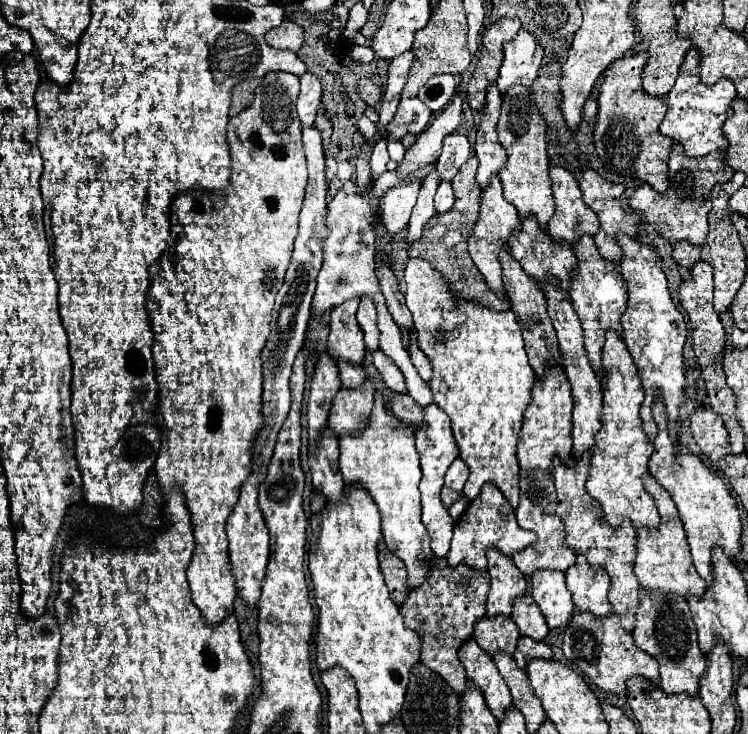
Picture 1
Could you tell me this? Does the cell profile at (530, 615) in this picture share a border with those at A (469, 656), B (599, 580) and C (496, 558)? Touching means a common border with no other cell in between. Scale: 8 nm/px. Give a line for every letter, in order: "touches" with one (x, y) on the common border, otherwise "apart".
A: apart
B: apart
C: touches (513, 600)

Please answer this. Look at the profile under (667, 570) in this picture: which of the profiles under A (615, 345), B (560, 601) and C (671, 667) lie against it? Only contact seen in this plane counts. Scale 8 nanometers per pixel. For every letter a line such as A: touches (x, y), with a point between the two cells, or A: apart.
A: touches (654, 504)
B: apart
C: touches (663, 591)

